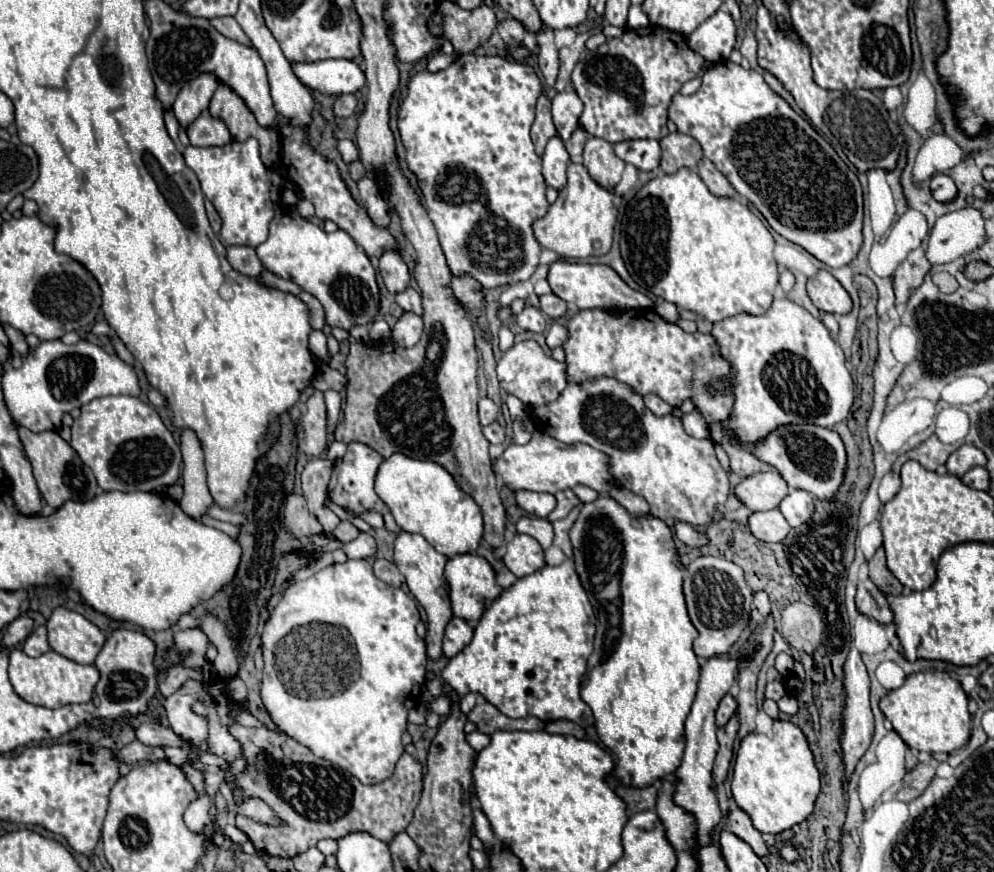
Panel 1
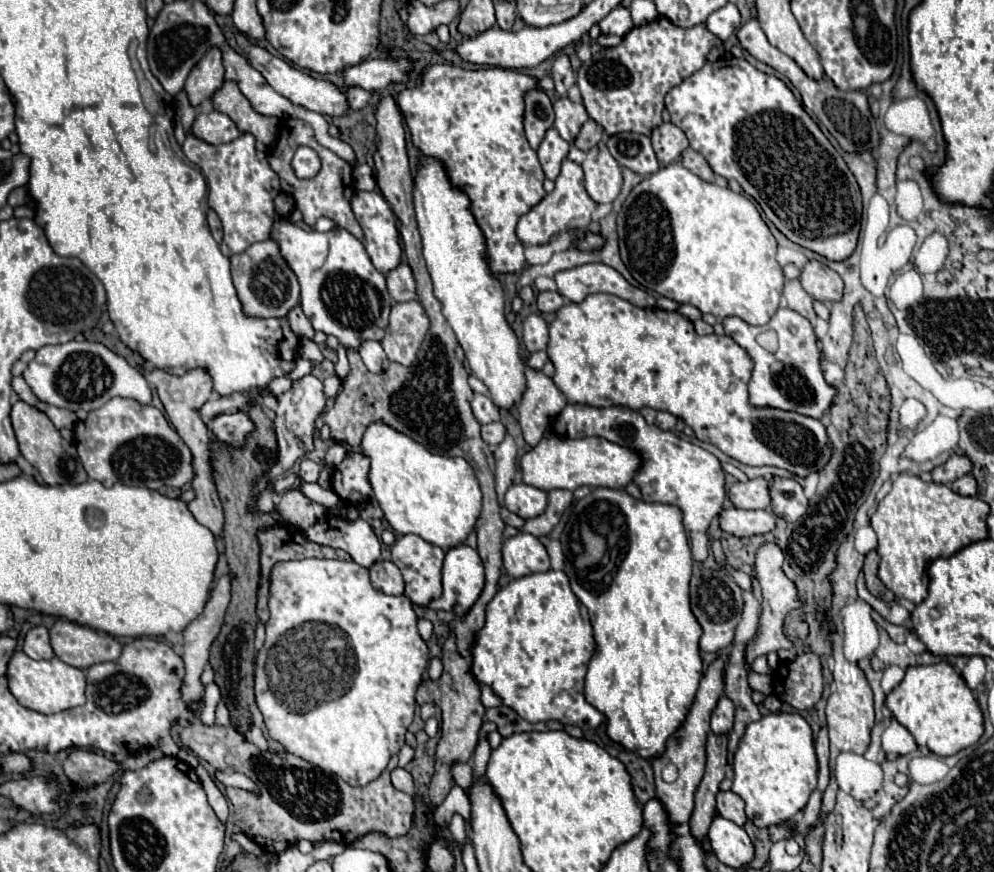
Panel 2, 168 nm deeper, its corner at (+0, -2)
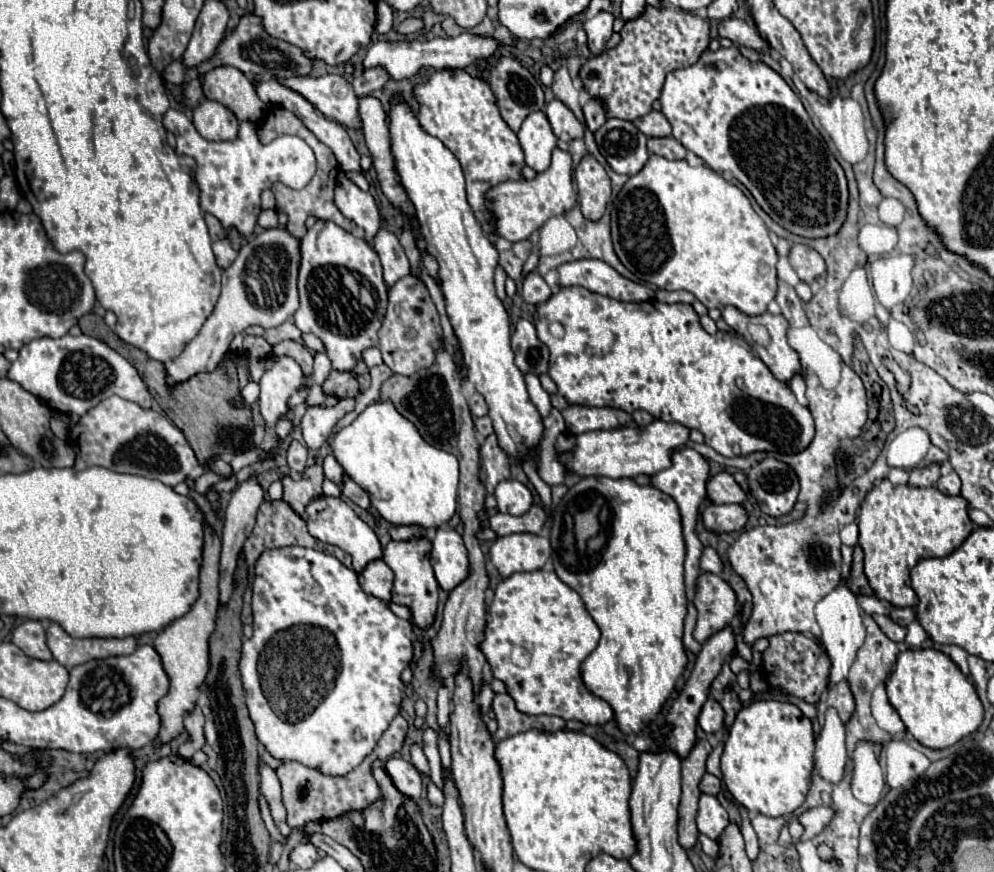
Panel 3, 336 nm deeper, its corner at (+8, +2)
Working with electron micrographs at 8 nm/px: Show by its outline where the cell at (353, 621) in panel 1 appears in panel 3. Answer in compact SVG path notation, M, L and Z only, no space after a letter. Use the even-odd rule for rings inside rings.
M286 546L286 548L274 548L266 550L254 568L254 584L252 584L252 610L254 610L254 636L242 644L242 654L240 654L240 678L246 694L246 706L250 712L250 718L256 728L256 736L260 744L278 760L282 762L300 762L304 766L316 768L324 774L332 776L344 776L352 768L356 768L376 746L380 734L388 728L392 718L400 710L400 702L404 698L404 684L400 680L402 670L410 664L412 660L412 636L414 628L408 620L400 620L398 616L392 614L388 608L388 602L378 600L366 592L362 592L358 584L358 574L350 568L346 568L338 558L320 552L320 550L310 550L310 548L298 548L298 546Z

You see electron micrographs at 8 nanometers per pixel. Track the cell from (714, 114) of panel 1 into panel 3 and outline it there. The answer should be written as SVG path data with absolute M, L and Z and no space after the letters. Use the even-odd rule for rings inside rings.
M736 46L720 48L716 52L706 50L696 64L672 70L666 76L660 104L672 126L672 136L684 148L700 156L712 170L732 172L732 176L750 190L762 210L780 226L806 238L830 236L840 230L848 206L844 170L814 128L800 98L770 66L764 62L750 62Z

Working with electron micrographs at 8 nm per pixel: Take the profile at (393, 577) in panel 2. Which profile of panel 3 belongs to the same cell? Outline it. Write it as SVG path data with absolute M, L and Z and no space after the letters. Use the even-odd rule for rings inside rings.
M374 560L370 562L364 572L360 574L360 586L366 594L382 598L382 600L390 600L392 594L392 584L394 584L394 572L390 570L390 566L384 560Z

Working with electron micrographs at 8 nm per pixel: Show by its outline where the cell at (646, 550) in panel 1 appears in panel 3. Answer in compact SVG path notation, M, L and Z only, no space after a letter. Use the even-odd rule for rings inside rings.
M586 476L578 484L574 484L572 488L568 488L568 492L564 494L562 502L558 504L558 508L554 512L552 522L554 522L554 526L552 526L550 542L552 542L554 570L556 570L556 574L558 574L558 578L562 582L566 582L572 590L576 590L580 594L580 598L586 604L588 614L592 616L592 620L600 628L600 642L594 648L594 652L586 658L586 662L582 664L582 678L584 678L584 682L586 682L586 686L588 686L590 692L594 692L596 696L604 698L612 706L612 710L616 714L618 728L624 734L640 732L640 730L644 730L660 714L662 706L666 704L666 698L674 690L676 678L682 674L682 670L686 666L686 650L682 646L682 630L684 630L684 616L686 616L684 566L682 564L684 564L684 556L686 556L686 546L684 546L684 538L682 538L682 520L680 520L678 506L662 490L658 490L654 486L640 486L632 478L612 480L612 478L606 478L606 476Z

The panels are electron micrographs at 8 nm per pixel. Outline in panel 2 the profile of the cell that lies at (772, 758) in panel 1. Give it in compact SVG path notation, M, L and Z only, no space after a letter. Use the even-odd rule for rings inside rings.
M768 714L762 720L748 724L746 734L734 754L734 784L732 792L746 804L746 816L758 826L768 828L788 822L800 812L810 794L816 790L818 762L808 722L798 714Z

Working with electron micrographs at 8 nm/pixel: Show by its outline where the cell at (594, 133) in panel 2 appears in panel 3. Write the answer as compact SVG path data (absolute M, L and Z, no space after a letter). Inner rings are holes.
M590 98L586 104L584 104L584 118L586 118L586 126L594 132L598 130L608 118L606 118L606 110L602 106L602 102L598 102L598 98Z

